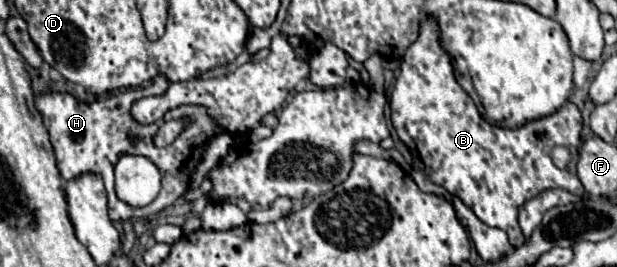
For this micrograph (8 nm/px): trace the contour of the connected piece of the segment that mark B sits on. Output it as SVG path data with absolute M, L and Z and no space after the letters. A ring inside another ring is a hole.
M434 18L422 22L418 40L402 56L390 108L392 124L398 138L412 152L414 166L434 184L444 186L452 196L470 206L484 224L502 228L510 236L512 246L522 246L526 240L518 226L518 208L524 202L550 188L564 188L578 196L584 194L584 186L576 176L582 130L582 116L576 104L566 102L550 116L518 128L502 128L500 146L494 134L496 128L482 118L472 98L456 82L450 58L440 46L440 30ZM554 146L566 146L572 154L564 170L556 168L550 158Z

